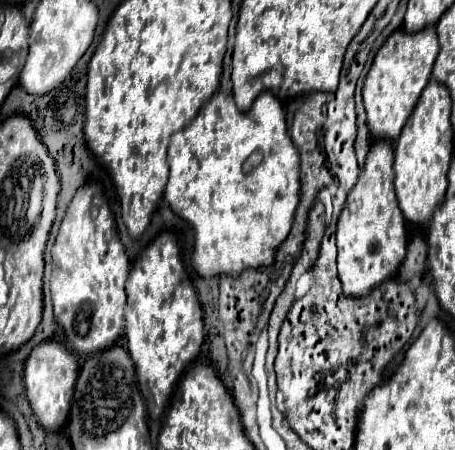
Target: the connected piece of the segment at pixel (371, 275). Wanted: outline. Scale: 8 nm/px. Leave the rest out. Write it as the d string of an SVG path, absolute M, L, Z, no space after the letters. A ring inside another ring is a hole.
M376 141L370 147L364 171L348 193L348 201L338 217L336 245L338 275L348 297L364 297L398 273L406 257L408 233L394 193L394 147L390 141Z

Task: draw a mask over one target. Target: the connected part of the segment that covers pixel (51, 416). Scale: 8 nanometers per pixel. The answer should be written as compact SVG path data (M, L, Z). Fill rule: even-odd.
M44 341L26 359L24 367L24 383L26 383L26 395L32 407L34 417L38 419L40 427L46 433L54 433L66 425L68 413L70 413L70 401L74 395L74 385L78 379L78 361L76 355L72 355L64 343L60 341Z

